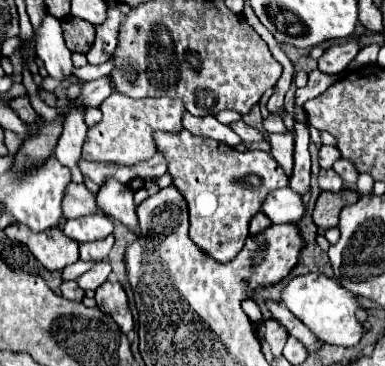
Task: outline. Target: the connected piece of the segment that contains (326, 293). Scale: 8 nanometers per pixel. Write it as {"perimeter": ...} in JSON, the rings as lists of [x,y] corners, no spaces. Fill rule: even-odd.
{"perimeter":[[[322,272],[292,278],[282,290],[282,304],[326,344],[354,346],[362,338],[362,324],[356,320],[356,310],[360,308],[356,298]]]}

